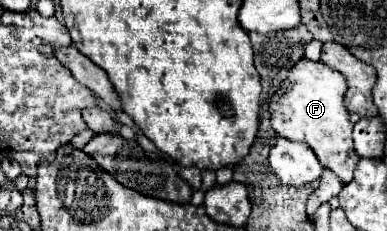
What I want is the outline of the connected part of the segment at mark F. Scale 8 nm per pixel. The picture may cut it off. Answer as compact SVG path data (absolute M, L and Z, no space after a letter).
M300 61L290 69L288 79L282 83L280 93L276 93L270 101L270 123L276 135L288 141L302 141L310 145L316 153L318 161L338 175L338 179L348 185L354 179L354 167L360 157L354 153L352 145L352 123L348 119L348 111L344 105L346 95L346 79L342 73L330 69L328 65L314 61Z

